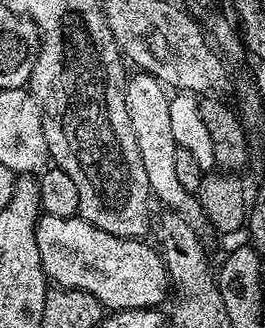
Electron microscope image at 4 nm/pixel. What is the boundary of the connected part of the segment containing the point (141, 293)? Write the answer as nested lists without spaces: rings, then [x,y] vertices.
[[[42,215],[37,219],[35,231],[35,243],[39,247],[39,259],[46,278],[54,286],[95,295],[95,299],[99,299],[102,307],[109,311],[161,307],[165,296],[170,296],[169,272],[161,262],[160,252],[147,242],[99,231],[99,227],[87,223],[79,215]]]

